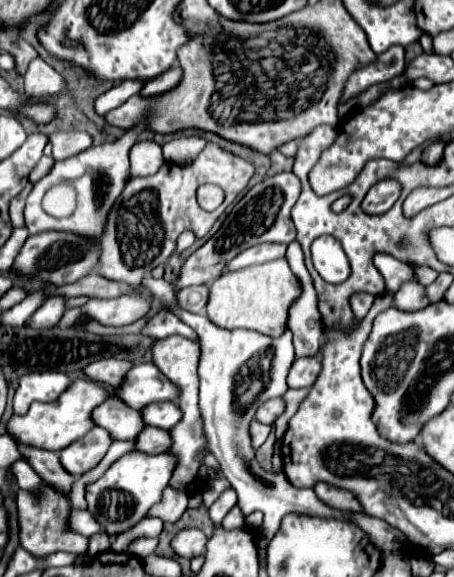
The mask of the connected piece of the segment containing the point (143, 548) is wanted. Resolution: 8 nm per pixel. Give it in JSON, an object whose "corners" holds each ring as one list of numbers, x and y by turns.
{"corners":[[137,539,131,543,129,553,135,555,137,559,145,559,147,555,155,553,155,549,157,549,157,539]]}

